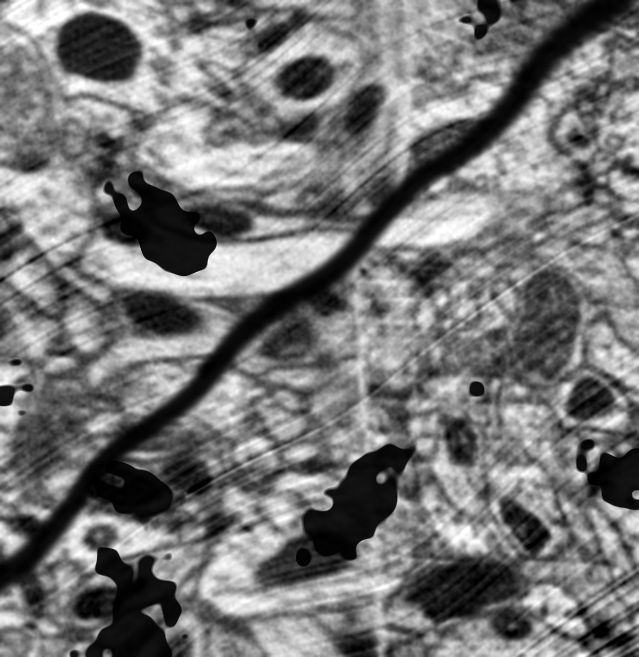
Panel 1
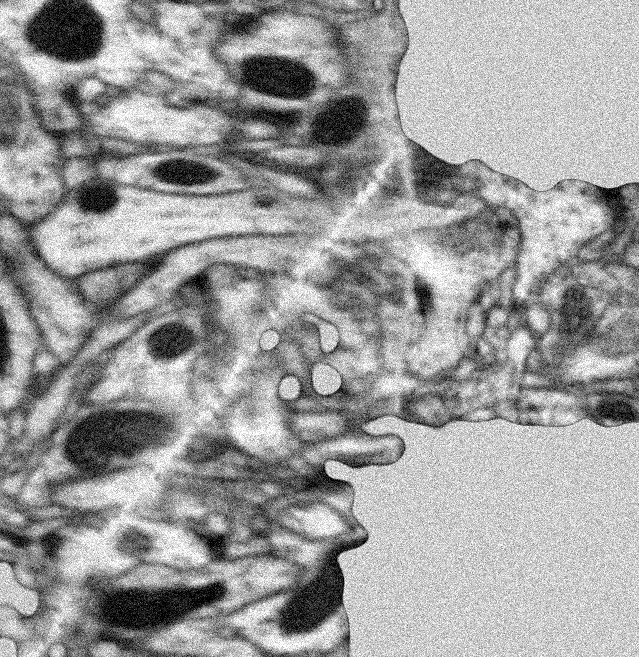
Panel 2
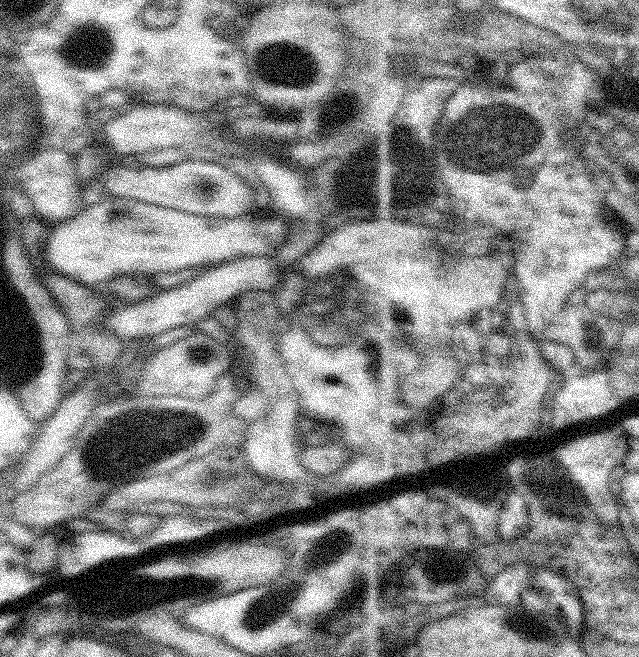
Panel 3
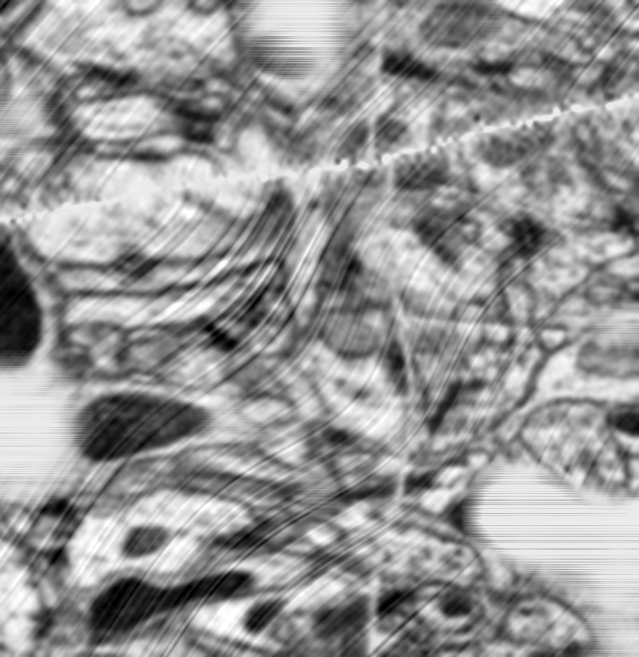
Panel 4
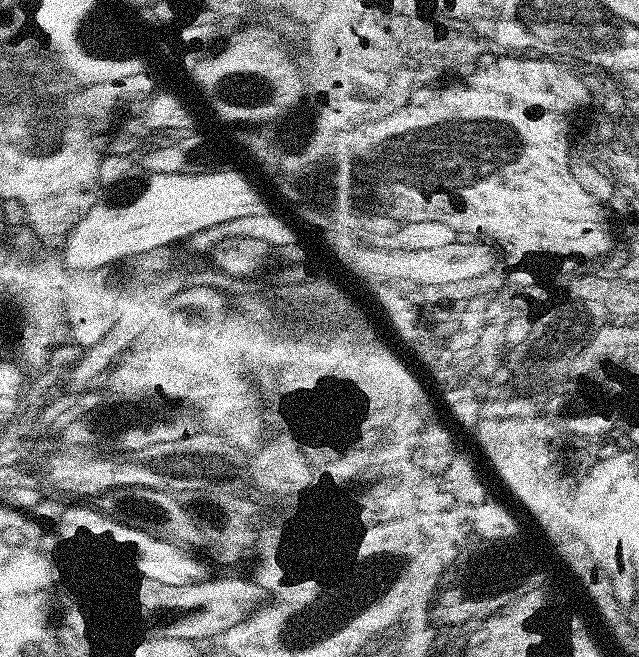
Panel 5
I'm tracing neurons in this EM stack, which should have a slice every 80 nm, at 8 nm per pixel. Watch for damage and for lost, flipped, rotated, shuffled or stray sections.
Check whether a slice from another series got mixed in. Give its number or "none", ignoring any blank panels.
none

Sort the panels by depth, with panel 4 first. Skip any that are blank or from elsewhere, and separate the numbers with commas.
4, 3, 2, 5, 1

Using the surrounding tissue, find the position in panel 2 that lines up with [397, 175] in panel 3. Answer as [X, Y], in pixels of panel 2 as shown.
[417, 156]

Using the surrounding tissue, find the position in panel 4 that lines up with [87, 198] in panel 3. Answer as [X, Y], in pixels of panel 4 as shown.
[67, 189]

